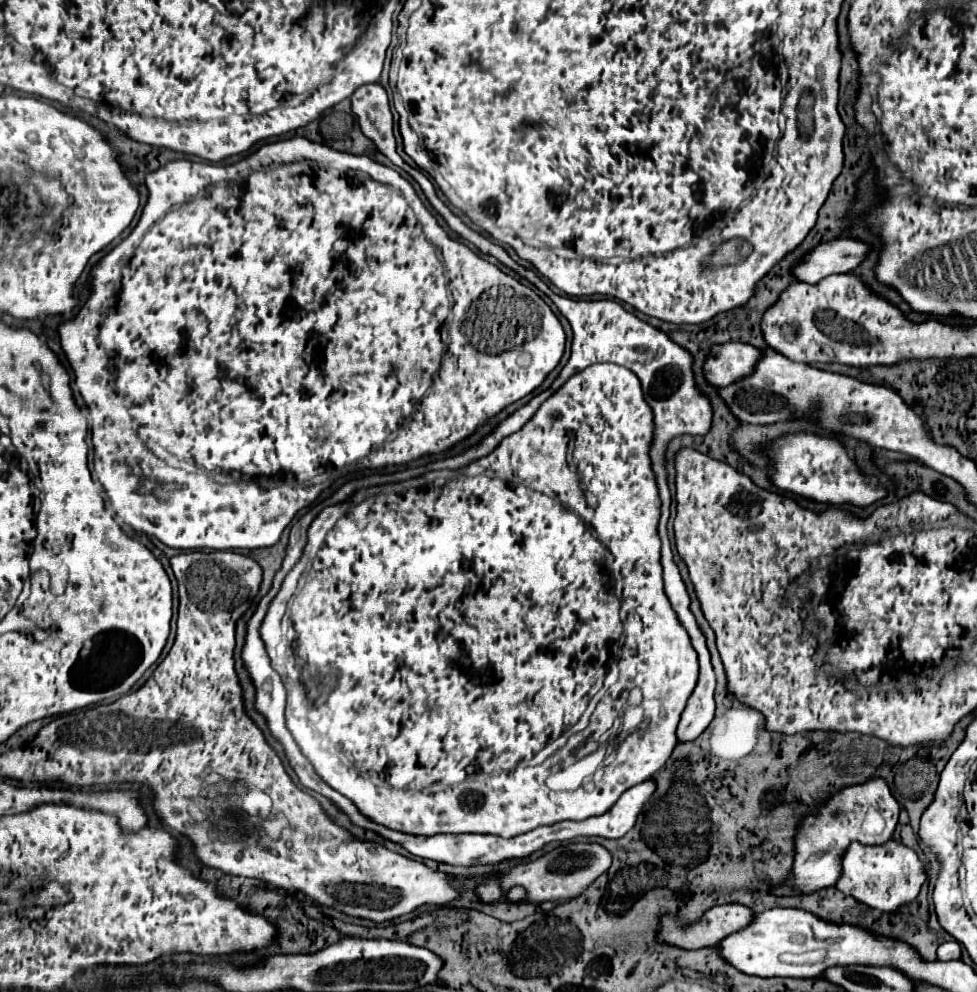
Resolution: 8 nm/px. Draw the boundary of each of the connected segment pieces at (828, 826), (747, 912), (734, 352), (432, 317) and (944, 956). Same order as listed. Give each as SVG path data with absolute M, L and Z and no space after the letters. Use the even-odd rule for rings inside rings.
M875 779L871 783L863 783L859 787L847 787L839 793L835 793L833 797L829 797L825 801L823 807L819 807L815 813L811 813L807 819L803 819L803 823L799 825L799 835L795 837L795 867L793 867L793 875L791 875L791 883L787 883L787 887L783 889L797 889L797 891L817 891L819 887L829 887L835 885L837 879L843 873L843 853L847 851L847 847L857 841L861 845L883 845L893 837L893 831L897 827L897 819L899 819L899 805L895 801L895 797L891 795L887 783L883 779ZM873 809L881 821L883 827L875 829L875 827L861 827L863 819L867 815L867 811Z
M725 903L711 907L703 919L691 927L679 927L675 919L663 917L659 929L659 941L687 947L687 949L701 949L717 945L719 939L725 939L743 927L747 927L753 919L755 911L741 903Z
M725 343L723 347L713 347L705 363L705 377L715 387L729 387L747 379L761 357L761 349L747 343Z
M293 137L293 139L287 139L287 141L275 141L275 143L265 143L265 145L261 145L261 147L259 147L259 149L257 149L257 151L255 151L255 153L251 153L251 155L247 155L247 157L245 157L245 159L241 159L241 161L237 161L237 163L233 163L233 165L227 165L227 167L223 167L223 165L213 165L213 163L205 163L205 161L189 161L189 159L177 159L177 161L171 161L171 163L167 163L167 165L163 165L163 167L159 167L159 169L157 169L157 171L151 171L151 173L147 173L147 177L145 177L145 185L146 185L146 186L147 186L147 189L149 189L149 199L147 199L147 203L146 203L146 205L145 205L145 209L143 209L143 213L141 213L141 217L140 217L140 219L139 219L139 223L137 223L137 227L135 227L135 229L133 229L133 231L131 231L131 235L129 235L129 237L125 237L125 239L123 239L123 241L121 241L121 243L119 243L119 245L115 245L115 247L113 247L113 249L111 249L111 251L109 251L109 253L107 253L107 255L105 255L105 257L103 257L103 259L101 259L101 261L99 261L99 263L97 263L97 265L93 265L93 269L91 269L91 273L89 273L89 281L87 281L87 289L89 289L89 297L87 297L87 301L85 301L85 303L83 303L83 305L81 305L81 309L79 309L79 313L77 313L77 315L75 315L75 317L73 317L73 319L69 319L69 321L63 321L63 323L61 323L61 325L59 325L59 335L61 335L61 347L63 347L63 351L65 351L65 355L67 355L67 359L69 359L69 365L71 365L71 369L73 369L73 371L75 371L75 385L77 385L77 389L79 389L79 393L81 393L81 395L83 395L83 399L85 399L85 403L87 403L87 407L89 407L89 411L91 411L91 433L93 433L93 445L95 445L95 473L97 473L97 479L99 479L99 483L101 483L101 485L103 485L103 489L105 489L105 493L107 493L107 497L109 497L109 499L111 499L111 505L113 505L113 509L115 509L115 513L117 513L117 517L119 517L119 519L121 519L121 521L123 521L123 523L127 523L127 525L131 525L131 527L133 527L133 529L135 529L135 531L143 531L143 533L147 533L147 535L149 535L149 537L157 537L157 539L159 539L159 541L161 541L161 543L163 543L163 545L167 545L167 547L173 547L173 549L239 549L239 547L241 547L241 549L257 549L257 547L273 547L273 545L277 545L277 543L279 543L279 539L281 539L281 533L283 533L283 529L285 529L285 527L287 527L287 525L289 525L289 523L291 523L291 519L293 519L293 517L295 517L295 515L297 515L297 511L299 511L299 509L303 509L303 507L309 507L309 505L311 505L311 503L313 503L313 501L315 501L315 499L317 499L317 497L319 497L319 493L321 493L321 491L323 491L323 489L327 489L327 487L329 487L329 483L325 483L325 485L313 485L313 483L315 483L315 481L313 481L313 479L315 479L315 477L317 477L317 475L321 475L321 473L323 473L323 471L335 471L335 473L339 473L339 471L343 471L343 467L347 467L347 465L351 465L351 463L355 463L355 461L358 461L358 463L357 463L357 466L356 466L356 469L357 469L357 471L358 471L358 472L361 472L361 471L363 471L363 470L370 470L370 469L381 469L381 467L389 467L389 465L405 465L405 463L411 463L411 461L415 461L415 459L419 459L419 457L425 457L425 455L435 455L435 453L443 453L443 451L447 451L447 449L451 449L451 447L453 447L453 445L457 445L457 443L461 443L461 441L463 441L463 439L467 439L467 437L469 437L469 435L473 435L473 433L475 433L475 431L477 431L477 429L479 429L479 427L481 427L481 425L485 425L485 423L487 423L487 421L489 421L489 419L491 419L491 417L495 417L495 415L497 415L497 413L501 413L501 411L503 411L503 409L505 409L505 407L507 407L507 405L511 405L511 403L515 403L515 401L519 401L519 399L521 399L521 397L525 397L525 395L529 395L529 393L531 393L531 391L535 391L535 389L537 389L537 387L539 387L539 385L541 385L541 383L543 383L543 381L545 381L545 377L547 377L547 375L549 375L549 373L551 373L551 371L553 371L553 369L555 369L555 367L557 367L557 365L559 365L559 361L561 361L561 357L563 357L563 351L565 351L565 331L563 331L563 327L561 327L561 323L559 323L559 319L557 319L557 317L555 317L555 313L553 313L553 311L551 311L551 307L549 307L549 305L547 305L547 303L545 303L545 301L543 301L543 299L541 299L541 297L539 297L539 295L537 295L537 293L535 293L535 291L533 291L533 289L529 289L529 287L527 287L527 285L523 285L523 283L521 283L521 281L517 281L517 279L515 279L515 277L511 277L511 275L507 275L507 273L503 273L503 271L501 271L501 269L497 269L497 267L495 267L495 265L493 265L493 263L489 263L489 261L485 261L485 259L481 259L481 257L479 257L479 255L475 255L475 253L473 253L473 251L471 251L471 249L469 249L469 247L467 247L467 245L465 245L465 243L461 243L461 241L459 241L459 240L456 240L456 239L454 239L454 238L451 238L451 237L449 237L449 235L448 235L448 234L447 234L447 232L446 232L446 231L445 231L445 230L444 230L444 229L443 229L443 228L442 228L442 227L441 227L441 226L439 226L439 224L438 224L438 223L437 223L437 221L436 221L436 218L435 218L435 217L434 217L434 216L433 216L433 215L432 215L432 213L431 213L431 212L430 212L430 211L428 211L428 210L427 210L427 209L426 209L426 207L425 207L425 206L424 206L424 204L423 204L423 203L422 203L422 201L421 201L421 200L420 200L420 198L419 198L419 197L418 197L418 195L417 195L417 194L416 194L416 191L415 191L415 190L414 190L414 188L413 188L413 187L412 187L412 185L411 185L411 184L410 184L410 183L409 183L409 182L408 182L408 181L405 181L405 178L403 178L403 177L402 177L402 176L401 176L401 175L399 175L399 173L398 173L398 172L397 172L397 171L393 171L393 169L392 169L392 168L390 168L390 167L387 167L387 166L385 166L385 165L382 165L382 164L381 164L381 163L377 163L377 161L373 161L373 159L369 159L369 157L365 157L365 155L353 155L353 153L341 153L341 151L335 151L335 149L331 149L331 147L327 147L327 145L319 145L319 143L313 143L313 141L309 141L309 139L305 139L305 137ZM115 279L121 279L121 285L119 285L119 289L121 289L121 291L119 291L119 295L117 295L117 297L115 297L115 299L113 299L113 298L114 298L114 296L115 296L115 294L116 294L116 291L117 291L117 287L116 287L116 286L115 286ZM451 311L453 311L453 321L451 321L451 325L449 325L449 345L445 345L445 341L443 341L443 335L441 335L441 333L443 333L443 329L445 329L445 325L447 325L447 317L449 317L449 313L451 313ZM143 407L159 407L159 411L167 411L167 415L171 415L171 419L179 419L179 423L183 423L183 427L187 427L187 431L191 431L191 447L193 447L193 451L191 451L191 453L193 453L193 459L195 459L195 461L197 461L197 463L203 463L203 467L205 467L205 469L207 469L207 471L213 471L213 469L221 469L221 471L225 471L225 473L239 473L239 475L241 475L241 477L239 477L239 481L233 481L233 483L229 483L229 485L219 485L219 483L215 483L215 481L211 481L211 479L209 479L209 477L205 477L205 475L195 475L195 473L187 473L187 471L181 471L181 469L173 469L173 467L169 467L169 465L165 465L165 463L163 463L163 461L161 461L161 459L157 459L157 457L155 457L155 455L153 455L153 453L147 453L147 451L143 451L143 447L141 447L141 445L143 445L143 441L141 441L141 439L139 439L139 435L135 435L135 429L133 429L133 423L135 423L135 411L143 411Z
M957 941L941 943L941 945L939 945L939 949L937 949L937 959L939 959L939 961L959 959L959 955L961 955L961 949L959 949L959 943L957 943Z

